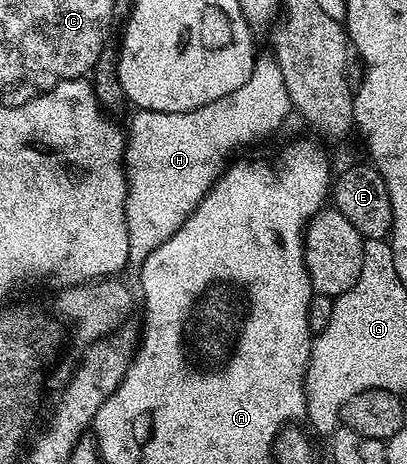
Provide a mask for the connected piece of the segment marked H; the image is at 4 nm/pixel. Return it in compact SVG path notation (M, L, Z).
M259 53L254 59L252 76L236 88L236 92L228 92L228 96L220 96L212 104L204 104L188 112L156 112L155 110L138 110L135 118L128 126L126 140L126 227L128 228L129 265L141 267L142 262L168 236L172 236L188 220L200 200L206 195L218 175L226 169L232 156L237 155L241 146L250 146L269 134L274 134L282 126L282 121L292 114L288 88L284 88L284 72L280 72L280 64L273 53Z

